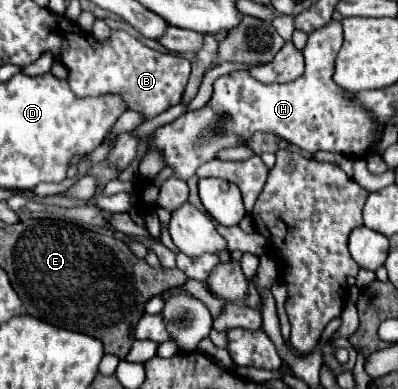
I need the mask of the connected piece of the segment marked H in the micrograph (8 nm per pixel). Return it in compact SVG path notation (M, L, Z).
M331 21L317 33L309 35L305 57L305 73L283 85L261 85L249 77L249 71L235 71L223 75L213 85L211 101L193 113L185 113L173 123L159 127L149 139L151 147L161 149L167 165L183 181L209 159L215 159L223 147L243 145L255 131L277 133L285 141L301 147L303 151L331 151L351 159L367 157L377 135L377 119L371 111L361 107L353 93L345 91L333 81L335 57L343 45L343 31L339 21Z

